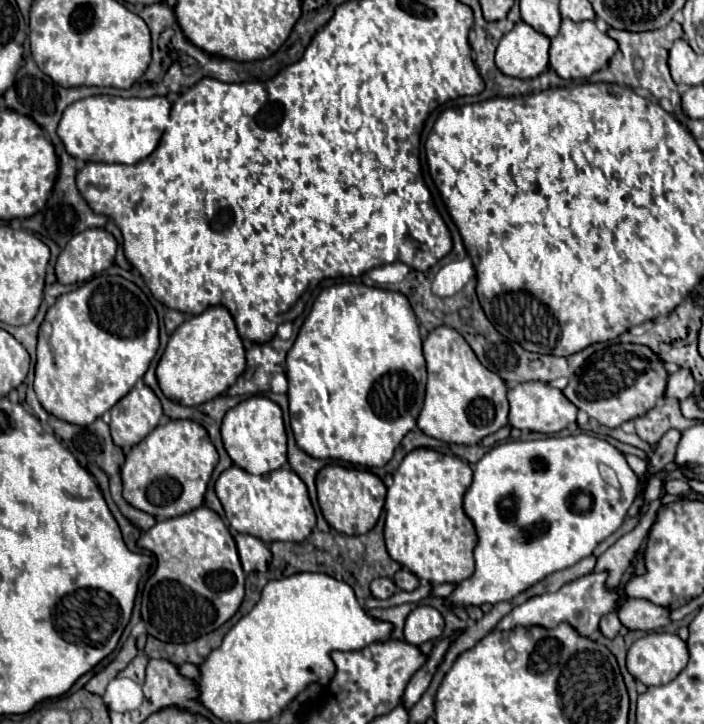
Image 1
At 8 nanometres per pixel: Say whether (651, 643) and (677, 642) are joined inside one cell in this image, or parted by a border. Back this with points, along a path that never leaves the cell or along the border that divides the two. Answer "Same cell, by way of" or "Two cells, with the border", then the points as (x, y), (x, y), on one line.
Same cell, by way of (663, 638)

